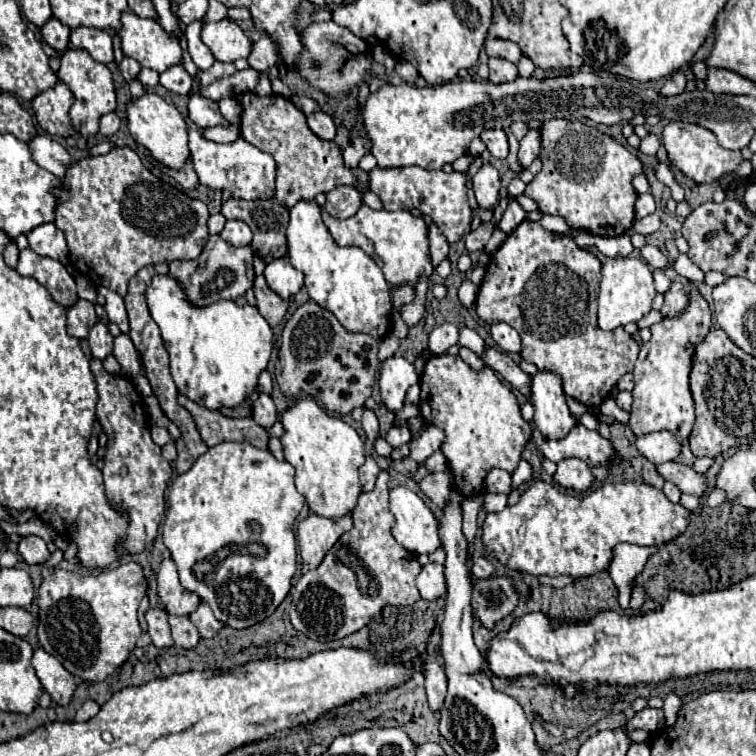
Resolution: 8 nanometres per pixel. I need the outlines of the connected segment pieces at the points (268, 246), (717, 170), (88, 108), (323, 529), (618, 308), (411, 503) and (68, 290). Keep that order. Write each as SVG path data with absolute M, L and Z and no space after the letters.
M227 200L221 214L225 218L243 220L253 230L251 248L261 258L279 258L287 254L285 228L289 224L289 208L271 200Z
M669 122L663 128L661 134L663 146L669 154L669 162L679 168L689 180L697 182L697 184L711 184L715 180L719 180L725 174L731 174L739 168L739 164L743 162L741 152L731 152L725 150L717 144L717 138L713 136L713 132L709 132L707 128L701 128L697 124L685 124L685 122Z
M69 48L61 54L61 68L57 70L57 76L69 86L69 90L75 96L75 104L71 106L71 112L69 112L75 130L79 134L97 134L99 118L107 112L113 112L117 106L115 86L113 86L109 68L105 64L95 62L89 56L89 52L85 52L83 48Z
M309 514L297 526L297 548L303 564L309 568L317 568L323 556L339 540L339 536L351 530L351 526L353 526L351 516L331 520L331 518Z
M635 256L609 258L603 264L603 280L599 284L599 326L603 330L615 330L629 322L639 322L651 312L651 304L657 290L653 286L653 274L645 260Z
M393 488L389 494L391 512L395 514L393 538L411 554L431 554L441 548L439 522L429 506L409 488Z
M25 248L19 254L15 270L21 276L31 276L39 284L43 284L51 292L53 300L65 308L71 308L79 298L75 290L75 280L67 274L65 266L59 260L39 256L31 248Z

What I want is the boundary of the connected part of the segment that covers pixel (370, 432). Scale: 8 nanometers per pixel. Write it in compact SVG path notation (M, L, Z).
M364 408L361 426L367 438L377 438L379 436L379 422L372 410Z

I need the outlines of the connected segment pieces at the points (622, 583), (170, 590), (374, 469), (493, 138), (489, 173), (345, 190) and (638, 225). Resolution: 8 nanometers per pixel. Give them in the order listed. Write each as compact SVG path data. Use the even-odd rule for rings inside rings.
M617 544L613 548L613 558L609 562L609 576L613 578L613 582L619 586L619 596L617 602L621 606L621 610L629 608L629 598L631 598L631 580L643 570L645 560L655 552L655 546L651 548L643 548L643 546L635 546L635 544Z
M171 558L161 562L161 570L157 574L157 584L159 584L157 586L159 598L165 604L169 614L189 616L191 612L197 610L197 604L201 604L201 598L195 592L189 592L179 584L177 568Z
M367 456L365 464L361 466L359 470L359 476L361 476L361 486L363 486L363 492L369 492L373 486L375 486L375 480L377 480L377 474L381 472L381 468L377 466L377 462L373 458Z
M485 130L481 134L481 140L487 144L487 150L491 152L491 156L507 158L509 142L507 142L507 134L503 130Z
M489 164L481 166L481 170L473 178L473 190L475 190L479 208L493 210L493 206L499 200L499 188L501 188L501 180L499 180L497 170Z
M337 186L327 194L325 210L337 218L351 218L361 206L361 192L353 186Z
M649 214L645 218L635 218L633 228L629 228L627 234L629 236L631 234L643 234L643 236L647 236L647 234L653 234L657 228L659 228L659 216L657 214Z

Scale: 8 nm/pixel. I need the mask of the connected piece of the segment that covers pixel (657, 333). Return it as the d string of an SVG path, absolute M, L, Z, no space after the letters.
M691 290L691 302L687 310L677 318L663 318L659 324L651 326L651 340L641 344L637 364L633 368L635 388L633 388L633 408L629 426L635 436L667 430L685 442L691 434L695 422L693 396L689 390L689 372L693 348L711 330L711 310L705 298Z

